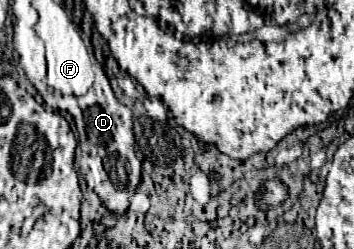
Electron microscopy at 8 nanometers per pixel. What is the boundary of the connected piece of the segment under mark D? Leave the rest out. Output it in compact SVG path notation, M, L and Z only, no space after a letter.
M96 64L96 80L86 92L86 96L62 96L56 98L54 108L66 110L72 114L78 130L80 146L80 172L104 206L114 214L124 214L128 208L128 198L140 182L140 160L134 150L134 132L132 132L132 110L126 108L114 96L108 78L102 66Z

